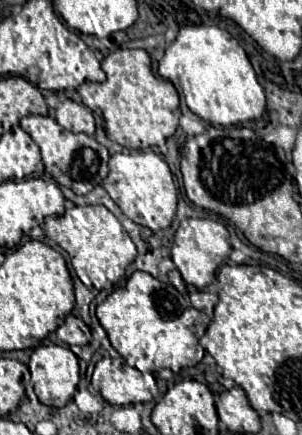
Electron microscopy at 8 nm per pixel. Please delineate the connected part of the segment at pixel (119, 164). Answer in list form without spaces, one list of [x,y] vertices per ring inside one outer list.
[[[152,150],[113,154],[109,158],[109,176],[103,180],[103,188],[127,218],[151,228],[153,232],[169,228],[175,218],[178,190],[176,184],[173,184],[173,174],[167,162]]]

